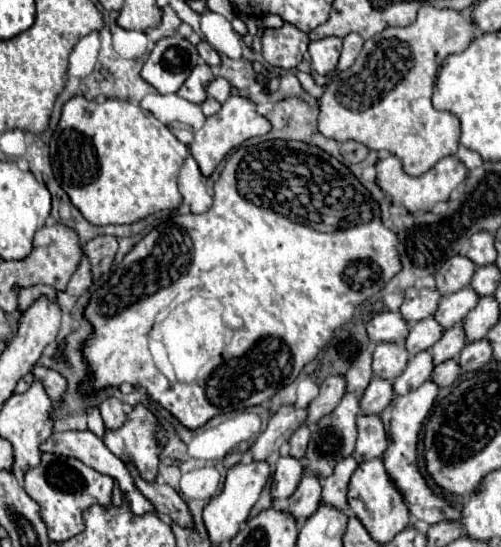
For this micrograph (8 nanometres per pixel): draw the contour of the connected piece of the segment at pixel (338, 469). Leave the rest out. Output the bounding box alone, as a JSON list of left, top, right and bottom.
[321,455,357,513]

